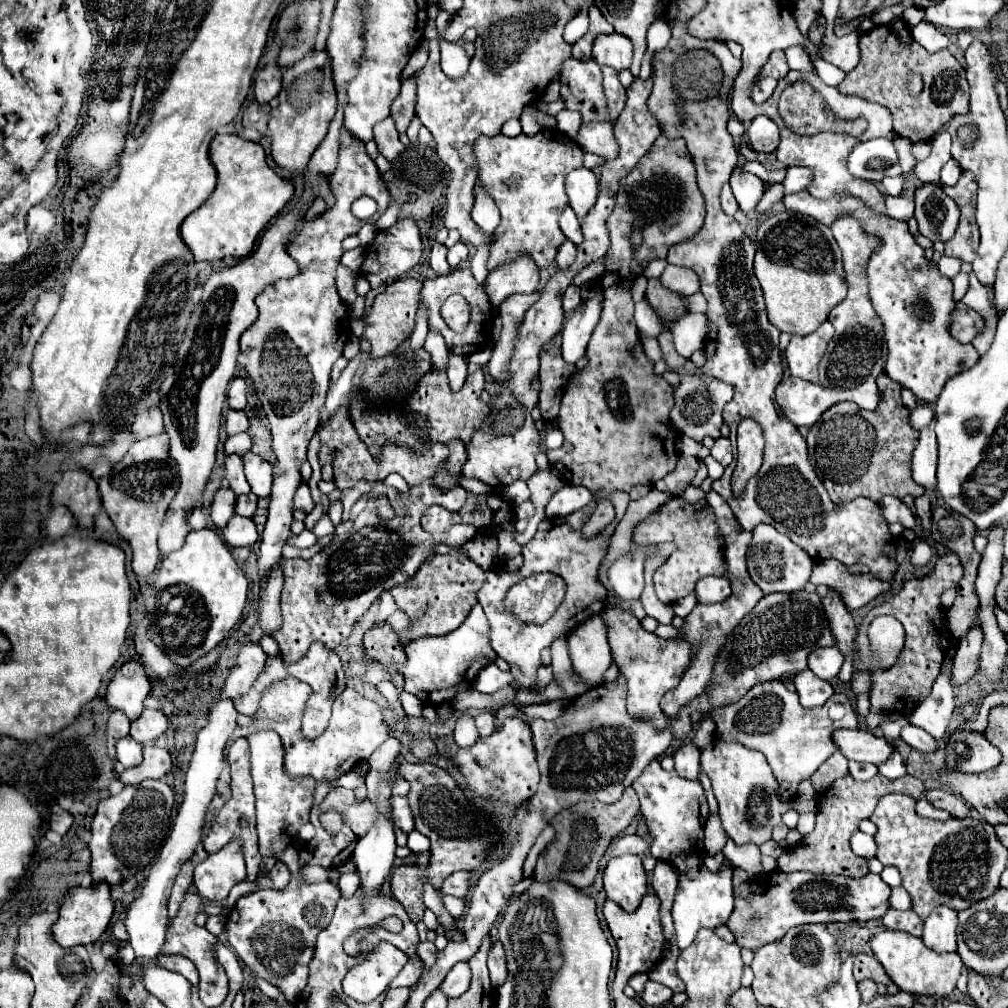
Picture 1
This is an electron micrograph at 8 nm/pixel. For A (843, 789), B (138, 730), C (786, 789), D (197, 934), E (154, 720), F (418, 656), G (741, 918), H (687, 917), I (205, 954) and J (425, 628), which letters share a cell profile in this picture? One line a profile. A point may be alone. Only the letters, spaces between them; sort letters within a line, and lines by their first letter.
A
B E
C
D I
F
G
H
J

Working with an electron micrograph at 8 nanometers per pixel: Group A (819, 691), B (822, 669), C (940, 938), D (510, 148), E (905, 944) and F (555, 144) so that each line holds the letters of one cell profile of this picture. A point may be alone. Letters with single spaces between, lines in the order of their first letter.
A
B
C
D F
E

